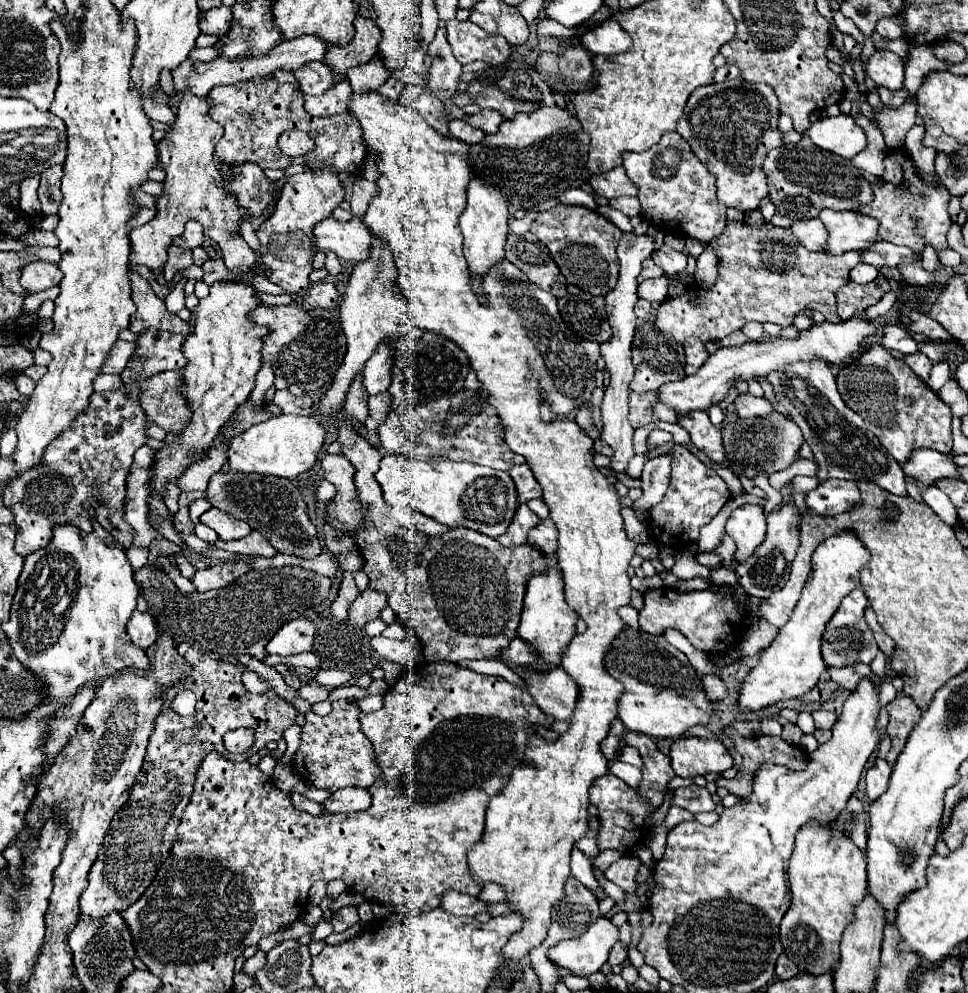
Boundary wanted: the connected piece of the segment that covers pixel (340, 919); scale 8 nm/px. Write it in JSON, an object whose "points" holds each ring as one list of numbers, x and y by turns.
{"points":[[348,905,348,907,338,909,338,911,333,913,331,923,333,931,336,931,336,933,346,931,354,923,358,923,358,911,356,911,356,907,354,905]]}

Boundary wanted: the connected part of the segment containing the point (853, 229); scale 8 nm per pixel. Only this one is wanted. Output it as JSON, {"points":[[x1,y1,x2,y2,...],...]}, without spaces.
{"points":[[822,209,818,219,828,231,824,251,828,255,842,255,846,251,870,249,876,243,878,221,854,211,832,211]]}

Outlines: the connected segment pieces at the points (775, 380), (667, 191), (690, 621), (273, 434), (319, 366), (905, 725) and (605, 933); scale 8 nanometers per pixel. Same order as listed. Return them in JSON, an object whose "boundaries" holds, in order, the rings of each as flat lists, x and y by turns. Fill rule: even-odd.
{"boundaries":[[[822,361,790,365,790,369,784,369,784,373,772,373,770,385,812,447,818,463,818,481,826,477,872,481,894,495,908,495,902,467,886,449,882,449,882,443,874,437,874,433,866,429,864,419,842,401,836,387,836,377,828,365,822,365]],[[664,133,648,151,624,153,624,169,638,187,642,217,656,229,674,231,674,235,692,237,708,245,720,237,726,227,726,207,718,205,714,175,690,153,690,145,676,133]],[[670,587,650,589,644,593,644,609,640,611,640,629,662,635,664,629,678,629,696,649,704,653,724,653,734,643,734,623,738,609,730,587,708,587,704,591,678,593]],[[278,415,268,421,256,423,242,435,230,441,228,463,234,473,262,473,276,475,284,479,294,479,300,473,312,469,318,459,318,451,324,443,324,429,318,417,298,417,298,415]],[[298,295,288,305,260,305,250,313,250,319,266,327,268,333,262,337,262,361,276,367,276,377,284,377,288,383,300,383,304,391,316,391,328,387,334,371,346,355,346,337,342,333,338,315,330,309,304,309,304,295]],[[898,693,898,697,886,705,888,713,890,713,890,723,886,727,886,733,892,739,892,749,886,755,886,761,890,765,894,765,896,755,902,751,910,731,914,729,914,725,920,719,920,709,914,705,914,701,910,701,910,697,906,697,906,693]],[[600,917,580,937,556,943,550,949,550,959,556,965,574,971,576,975,588,977,600,971,600,967,608,959,610,949,618,939,620,939,618,927,612,925,612,921]]]}

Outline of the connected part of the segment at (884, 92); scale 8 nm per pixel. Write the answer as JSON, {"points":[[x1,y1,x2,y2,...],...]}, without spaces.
{"points":[[878,87,878,95,880,95,880,99,882,99,884,105,888,105,888,107,892,107,892,109,898,109,898,107,908,99,910,93,908,93,906,89,890,91,890,89,882,89,882,87]]}

